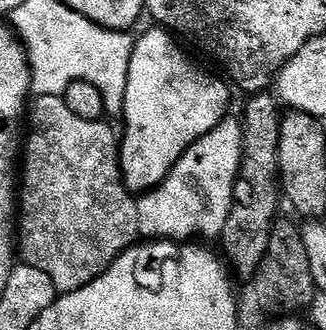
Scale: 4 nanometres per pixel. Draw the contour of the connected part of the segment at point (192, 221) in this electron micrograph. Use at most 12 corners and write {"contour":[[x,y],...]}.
{"contour":[[224,119],[138,198],[139,236],[218,238],[243,162]]}

